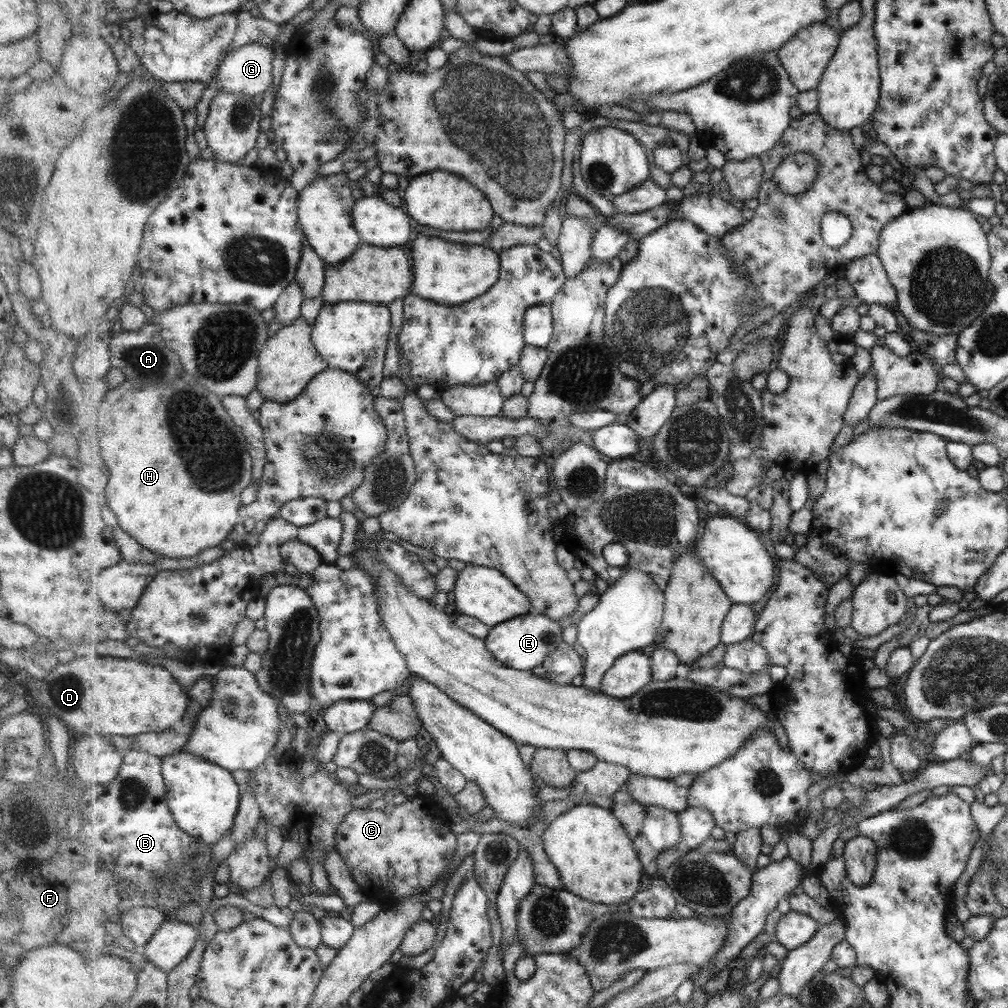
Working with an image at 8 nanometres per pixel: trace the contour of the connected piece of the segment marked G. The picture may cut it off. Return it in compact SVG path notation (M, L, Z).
M258 41L227 54L218 71L219 90L251 96L267 92L273 84L273 58L273 46Z

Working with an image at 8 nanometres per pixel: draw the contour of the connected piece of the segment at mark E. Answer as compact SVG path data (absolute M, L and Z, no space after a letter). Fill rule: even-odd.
M539 612L522 614L507 622L492 627L486 638L486 645L505 666L517 670L530 671L542 666L545 659L555 652L563 642L563 628L556 620Z

